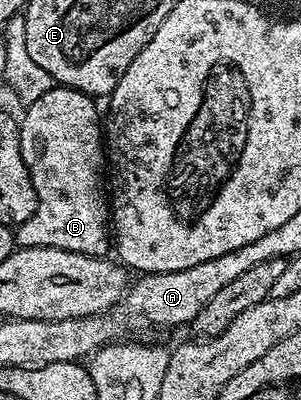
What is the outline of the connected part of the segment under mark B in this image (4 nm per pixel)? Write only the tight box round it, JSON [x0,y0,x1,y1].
[16,86,112,254]

